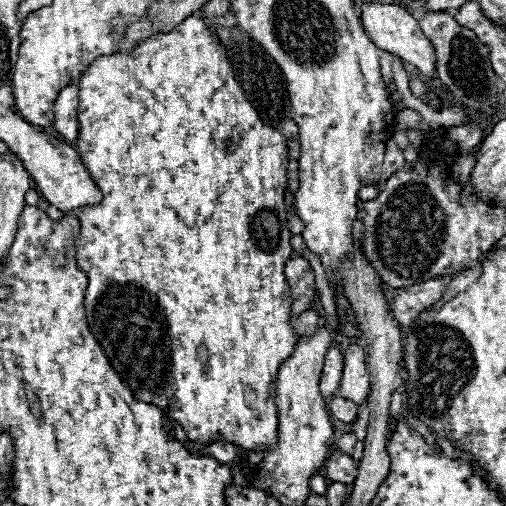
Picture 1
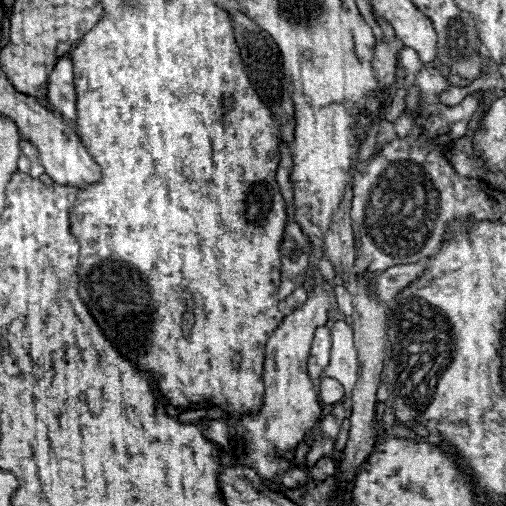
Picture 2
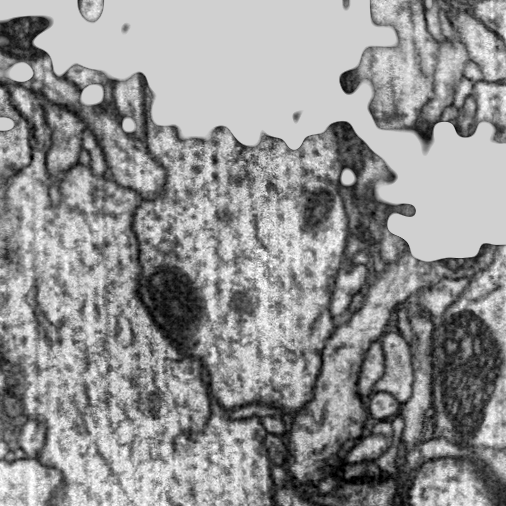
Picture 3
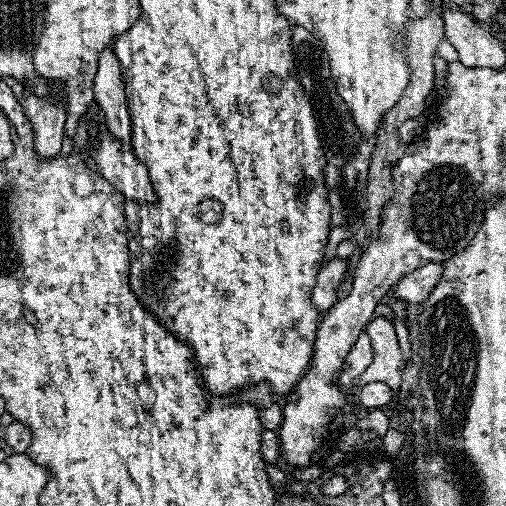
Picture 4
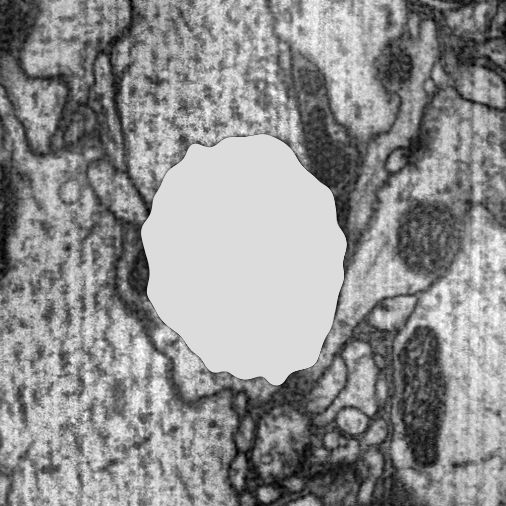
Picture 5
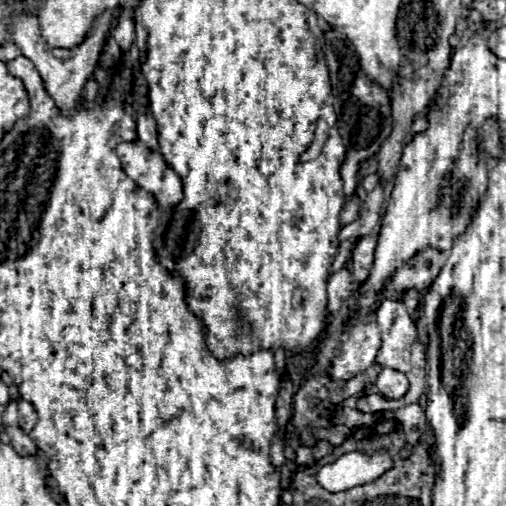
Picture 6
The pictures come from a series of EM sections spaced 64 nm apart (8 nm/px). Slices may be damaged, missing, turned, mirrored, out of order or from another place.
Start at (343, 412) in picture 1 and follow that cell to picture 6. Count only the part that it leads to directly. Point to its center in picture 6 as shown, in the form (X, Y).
(393, 384)

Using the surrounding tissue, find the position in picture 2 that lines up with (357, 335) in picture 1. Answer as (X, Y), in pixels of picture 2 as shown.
(344, 314)

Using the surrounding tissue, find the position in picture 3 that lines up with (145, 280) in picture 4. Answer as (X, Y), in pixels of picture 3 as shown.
(160, 286)

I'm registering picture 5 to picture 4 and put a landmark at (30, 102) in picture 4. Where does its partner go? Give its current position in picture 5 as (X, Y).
(22, 106)

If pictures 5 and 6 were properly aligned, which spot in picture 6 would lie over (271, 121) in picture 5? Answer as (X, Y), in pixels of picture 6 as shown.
(296, 85)

